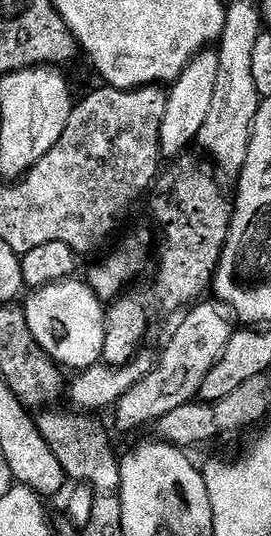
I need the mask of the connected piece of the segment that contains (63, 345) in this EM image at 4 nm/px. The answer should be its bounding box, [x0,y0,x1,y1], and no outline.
[24,280,106,371]

